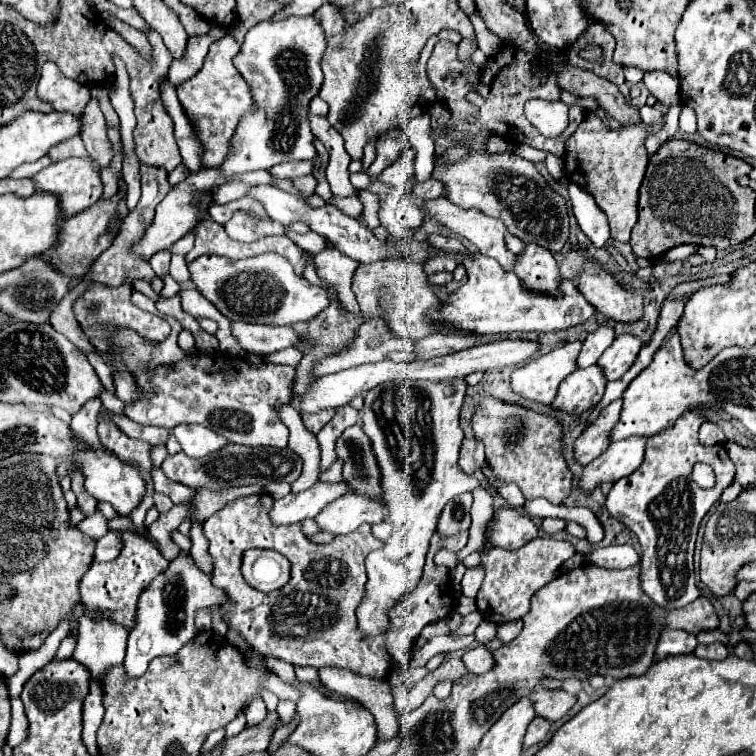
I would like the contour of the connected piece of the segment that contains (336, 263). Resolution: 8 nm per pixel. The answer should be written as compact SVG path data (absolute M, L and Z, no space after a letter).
M326 247L324 251L320 251L316 257L314 257L314 263L316 263L316 273L334 285L334 289L338 291L338 297L340 301L344 303L344 307L356 315L358 319L362 317L360 315L360 307L358 307L358 301L354 297L354 293L350 291L350 283L352 283L352 273L356 271L358 267L358 261L352 261L348 259L346 255L340 255L340 251L336 249L330 249Z

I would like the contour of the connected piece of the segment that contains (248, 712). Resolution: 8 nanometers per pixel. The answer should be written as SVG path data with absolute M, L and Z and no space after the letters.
M254 697L252 703L248 703L248 707L244 709L244 715L248 719L248 725L256 725L264 719L264 713L266 713L266 707L264 707L264 701L260 697Z

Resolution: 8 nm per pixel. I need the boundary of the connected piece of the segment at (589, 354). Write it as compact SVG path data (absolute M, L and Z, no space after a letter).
M602 325L596 331L588 333L588 337L582 343L582 351L578 355L578 367L594 365L600 359L600 355L608 349L608 345L614 341L614 337L616 331L610 325Z

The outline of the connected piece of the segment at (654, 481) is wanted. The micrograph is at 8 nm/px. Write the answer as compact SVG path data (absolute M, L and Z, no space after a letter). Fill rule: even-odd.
M688 411L682 417L676 419L676 423L648 439L646 445L646 459L644 463L628 477L616 481L612 489L606 495L606 509L610 511L612 517L620 519L632 533L636 533L640 545L642 545L642 587L648 597L654 599L654 603L660 603L662 607L674 609L674 607L684 607L692 603L694 599L700 597L700 589L696 587L696 577L694 577L694 543L696 543L696 533L702 517L706 511L720 499L720 493L734 481L734 463L730 461L724 445L714 445L714 447L704 447L698 441L698 427L706 419L700 417L696 411ZM694 463L708 463L712 465L716 473L716 485L712 489L700 489L696 483L692 483L690 473Z

